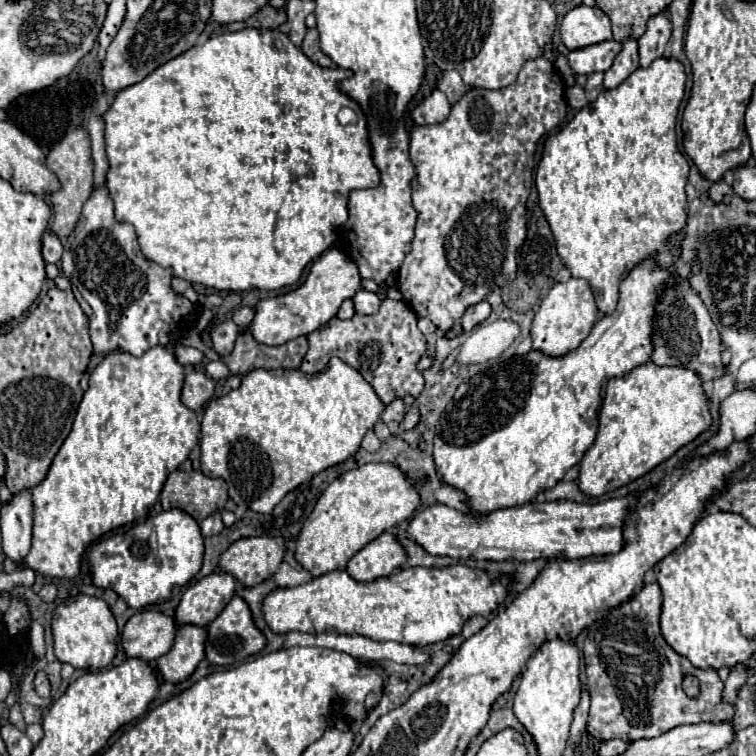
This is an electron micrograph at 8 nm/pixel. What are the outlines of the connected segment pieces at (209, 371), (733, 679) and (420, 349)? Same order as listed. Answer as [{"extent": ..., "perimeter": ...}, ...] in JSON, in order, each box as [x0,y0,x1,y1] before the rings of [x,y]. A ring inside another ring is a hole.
[{"extent":[205,361,230,380],"perimeter":[[[211,361],[205,367],[206,374],[214,380],[220,380],[230,375],[227,366],[221,361]]]},{"extent":[723,664,755,704],"perimeter":[[[737,664],[729,670],[729,678],[725,682],[725,690],[723,690],[723,702],[729,702],[729,704],[735,704],[737,700],[737,692],[739,688],[755,674],[755,668],[749,668],[745,664]]]},{"extent":[299,298,425,404],"perimeter":[[[385,298],[377,314],[355,314],[349,320],[331,318],[325,326],[311,332],[307,340],[309,350],[299,366],[305,374],[321,372],[329,358],[337,356],[361,372],[383,404],[389,404],[393,398],[403,398],[405,394],[419,396],[425,386],[425,380],[417,370],[417,362],[425,354],[425,336],[417,328],[417,315],[403,302]]]}]

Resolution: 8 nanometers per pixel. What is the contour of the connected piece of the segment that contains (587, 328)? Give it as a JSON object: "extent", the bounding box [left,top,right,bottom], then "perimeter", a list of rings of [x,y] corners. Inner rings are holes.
{"extent":[531,278,599,356],"perimeter":[[[569,278],[567,282],[557,282],[549,294],[541,300],[531,326],[533,350],[543,350],[547,356],[563,356],[575,350],[591,332],[593,324],[599,318],[599,310],[593,298],[589,282],[583,278]]]}

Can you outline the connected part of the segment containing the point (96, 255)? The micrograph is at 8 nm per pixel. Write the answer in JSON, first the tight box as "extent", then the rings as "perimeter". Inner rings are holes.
{"extent":[63,188,197,356],"perimeter":[[[107,188],[93,190],[91,198],[83,206],[83,214],[73,230],[73,234],[65,242],[63,250],[63,274],[71,280],[73,292],[81,294],[81,302],[87,308],[83,312],[89,318],[89,336],[93,342],[95,354],[111,354],[113,350],[125,350],[127,354],[141,356],[153,346],[169,346],[169,336],[179,328],[191,326],[191,314],[197,312],[197,306],[187,298],[179,296],[171,290],[171,270],[161,268],[159,264],[147,260],[137,244],[137,236],[133,226],[119,224],[113,216],[113,200],[109,198]]]}

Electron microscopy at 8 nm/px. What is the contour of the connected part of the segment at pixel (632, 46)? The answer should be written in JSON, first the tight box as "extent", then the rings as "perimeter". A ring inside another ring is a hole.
{"extent":[603,38,639,88],"perimeter":[[[625,38],[621,42],[621,50],[613,60],[613,66],[605,72],[603,88],[615,88],[619,86],[635,68],[639,66],[639,52],[637,52],[637,40]]]}

